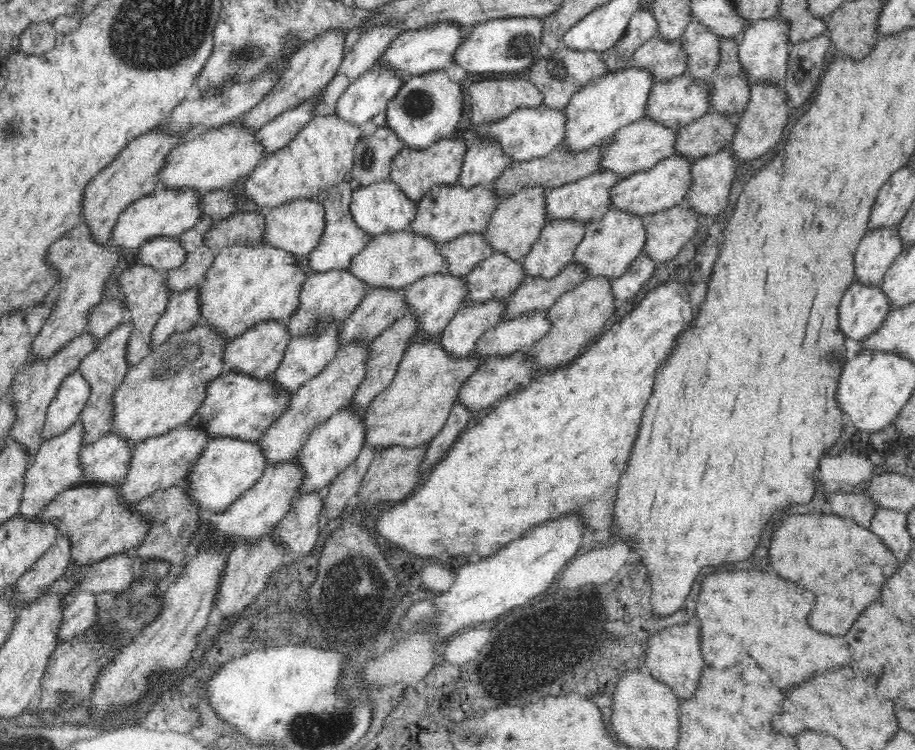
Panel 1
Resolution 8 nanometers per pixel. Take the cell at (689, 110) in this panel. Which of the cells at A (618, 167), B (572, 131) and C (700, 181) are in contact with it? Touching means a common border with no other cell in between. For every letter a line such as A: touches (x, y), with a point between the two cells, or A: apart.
A: touches (661, 123)
B: touches (648, 99)
C: apart

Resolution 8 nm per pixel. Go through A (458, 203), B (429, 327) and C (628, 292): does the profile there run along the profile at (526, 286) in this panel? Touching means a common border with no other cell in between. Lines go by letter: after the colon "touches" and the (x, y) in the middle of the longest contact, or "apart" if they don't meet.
A: apart
B: apart
C: apart

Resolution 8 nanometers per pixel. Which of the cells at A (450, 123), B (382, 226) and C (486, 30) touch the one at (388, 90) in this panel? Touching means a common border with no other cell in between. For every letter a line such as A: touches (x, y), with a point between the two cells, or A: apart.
A: touches (395, 94)
B: apart
C: apart

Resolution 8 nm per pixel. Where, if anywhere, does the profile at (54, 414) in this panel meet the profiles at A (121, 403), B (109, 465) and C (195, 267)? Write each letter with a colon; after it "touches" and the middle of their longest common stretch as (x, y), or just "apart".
A: apart
B: apart
C: apart

